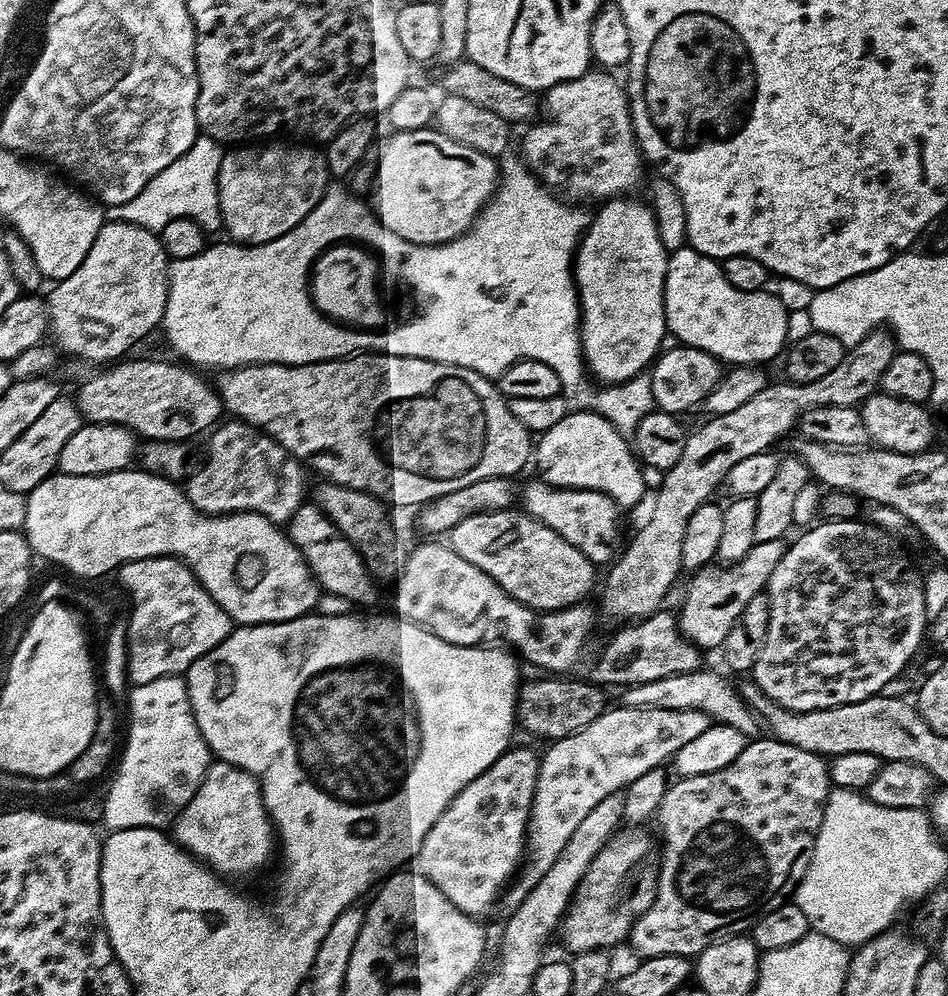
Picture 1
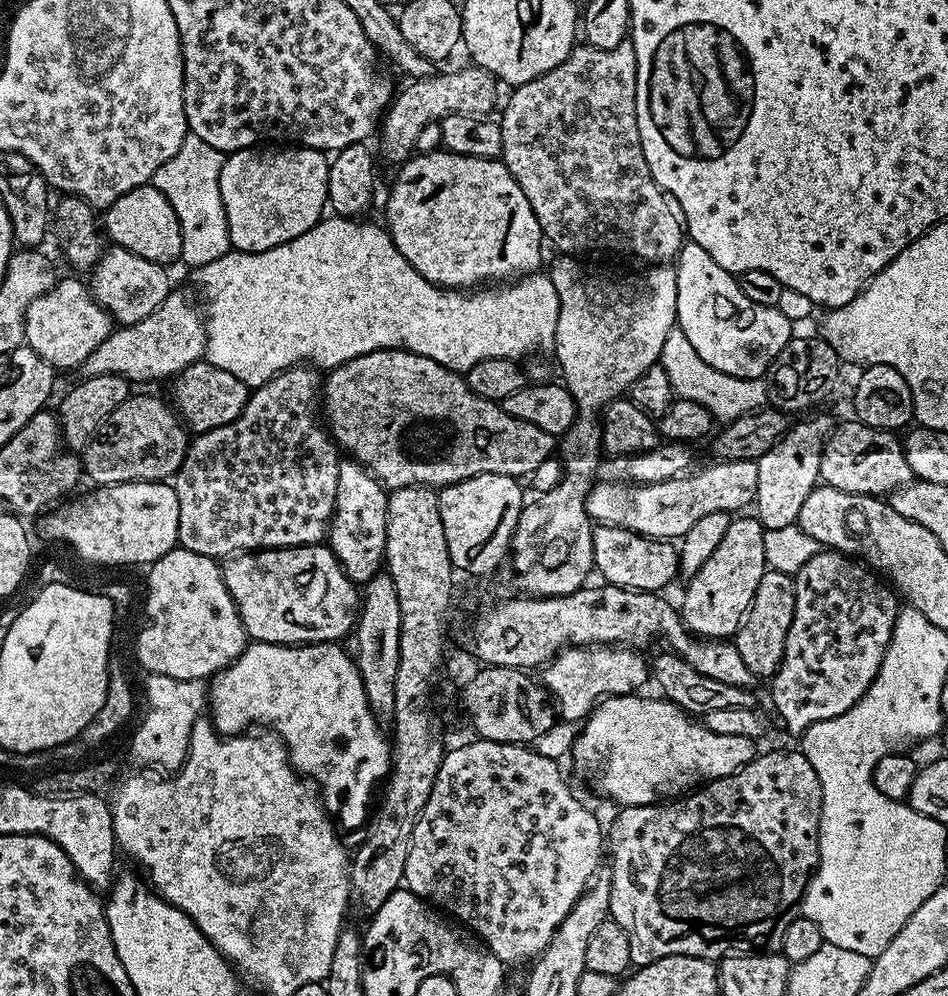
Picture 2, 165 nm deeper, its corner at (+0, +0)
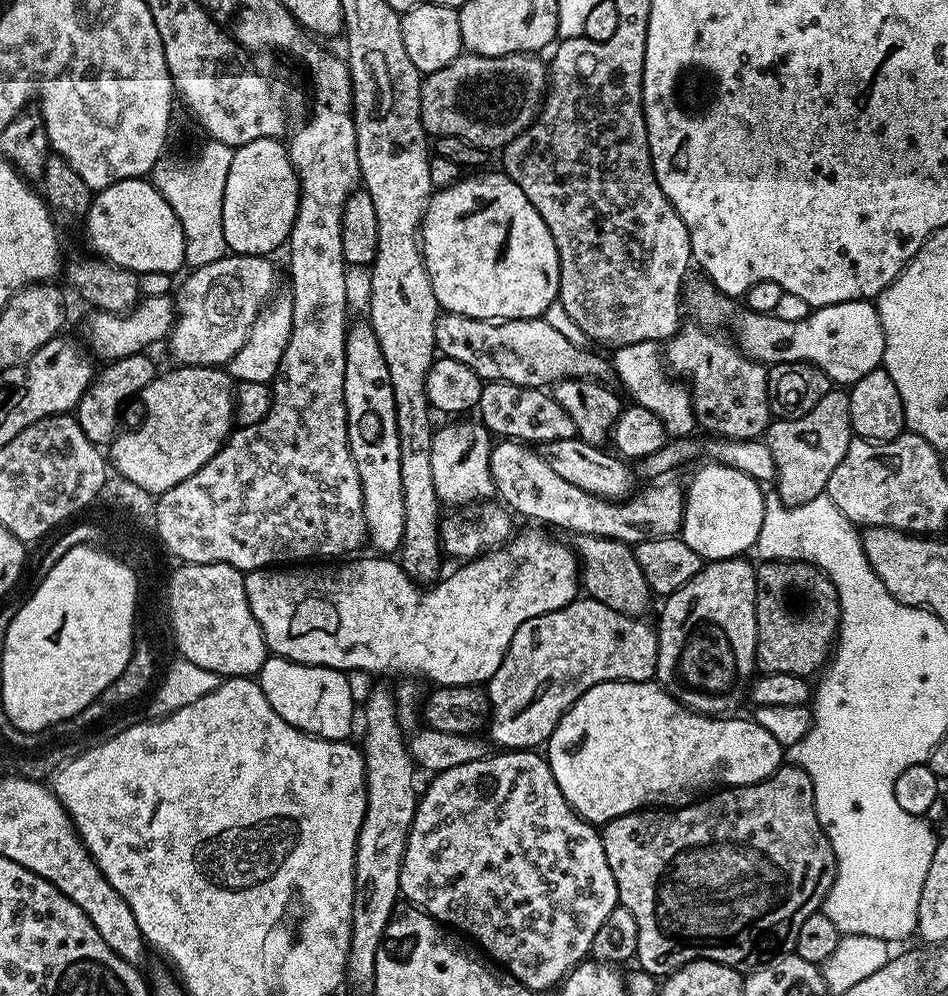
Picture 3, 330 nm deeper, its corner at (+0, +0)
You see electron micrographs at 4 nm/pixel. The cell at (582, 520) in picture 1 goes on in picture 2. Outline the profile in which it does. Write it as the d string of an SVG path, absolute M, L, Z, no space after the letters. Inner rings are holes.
M596 524L592 530L592 563L599 579L605 584L629 588L631 592L659 593L680 570L677 545L670 540L651 540L637 532L618 526Z

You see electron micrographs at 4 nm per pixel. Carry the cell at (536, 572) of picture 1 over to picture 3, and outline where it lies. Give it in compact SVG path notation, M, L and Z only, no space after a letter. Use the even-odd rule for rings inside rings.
M460 418L457 424L444 424L432 433L430 467L434 474L434 490L441 505L463 506L488 502L496 496L496 483L490 470L490 454L494 437L479 419Z

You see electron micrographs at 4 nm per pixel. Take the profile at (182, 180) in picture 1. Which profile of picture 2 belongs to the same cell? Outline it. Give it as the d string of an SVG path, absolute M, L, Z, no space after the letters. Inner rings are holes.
M190 134L182 146L178 146L178 154L174 154L170 162L162 162L150 181L166 198L166 202L174 206L174 214L178 214L178 226L182 230L180 260L188 263L192 270L206 266L206 262L215 262L233 251L220 189L224 157L225 153L210 146L210 142L202 142L202 138Z

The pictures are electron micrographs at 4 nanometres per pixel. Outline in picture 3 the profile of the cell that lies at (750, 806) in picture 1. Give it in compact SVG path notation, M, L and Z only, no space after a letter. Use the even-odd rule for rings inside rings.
M787 762L781 764L773 776L762 782L740 784L736 788L724 786L694 804L685 804L682 808L628 812L603 825L600 841L606 850L606 862L610 862L610 874L614 874L614 882L620 895L619 907L630 910L630 914L634 914L634 922L638 922L638 950L635 959L639 967L657 978L663 978L669 972L675 972L682 965L695 960L713 960L731 968L751 970L773 960L775 956L785 955L789 950L795 949L802 922L806 922L810 914L821 911L836 877L836 855L830 838L818 822L810 774L806 774L806 770L802 770L797 764Z

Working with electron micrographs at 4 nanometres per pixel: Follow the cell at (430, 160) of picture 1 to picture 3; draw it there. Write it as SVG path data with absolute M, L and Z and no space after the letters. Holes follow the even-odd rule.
M503 171L468 174L460 180L445 188L437 188L432 197L428 199L428 205L424 211L424 220L420 223L420 239L424 253L424 265L430 274L430 286L434 286L434 298L440 303L445 313L454 315L466 315L470 318L482 318L483 320L539 320L549 306L557 303L560 294L560 259L558 250L554 246L554 238L550 238L550 230L546 230L546 222L530 206L530 198L522 194L522 190Z

